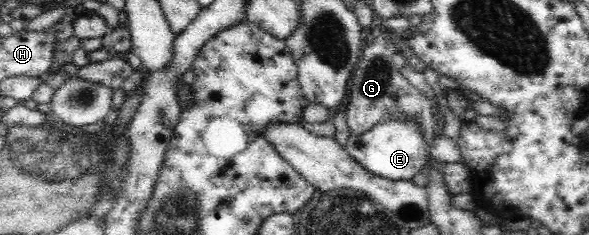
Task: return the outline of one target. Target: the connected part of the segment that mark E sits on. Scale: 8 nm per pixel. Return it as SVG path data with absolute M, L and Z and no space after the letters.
M413 121L377 124L373 130L363 132L359 138L350 138L346 152L369 175L393 182L413 181L413 178L424 170L427 162L427 145L423 142L423 137L419 135Z

